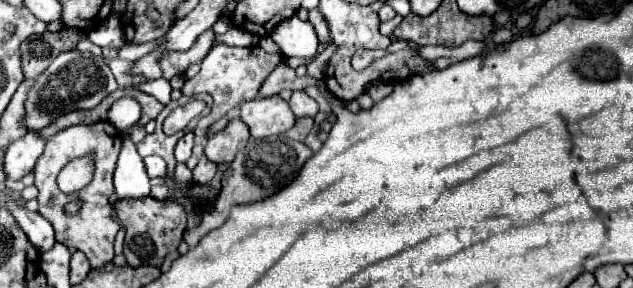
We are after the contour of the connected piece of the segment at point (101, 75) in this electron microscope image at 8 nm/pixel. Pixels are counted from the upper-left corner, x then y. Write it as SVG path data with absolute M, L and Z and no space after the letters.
M66 51L60 53L52 65L34 81L26 95L26 115L22 119L22 125L32 131L40 131L46 125L50 125L60 115L66 115L74 109L92 109L96 107L106 95L116 91L116 79L110 71L110 67L104 63L104 57L96 57L92 53L82 51Z

